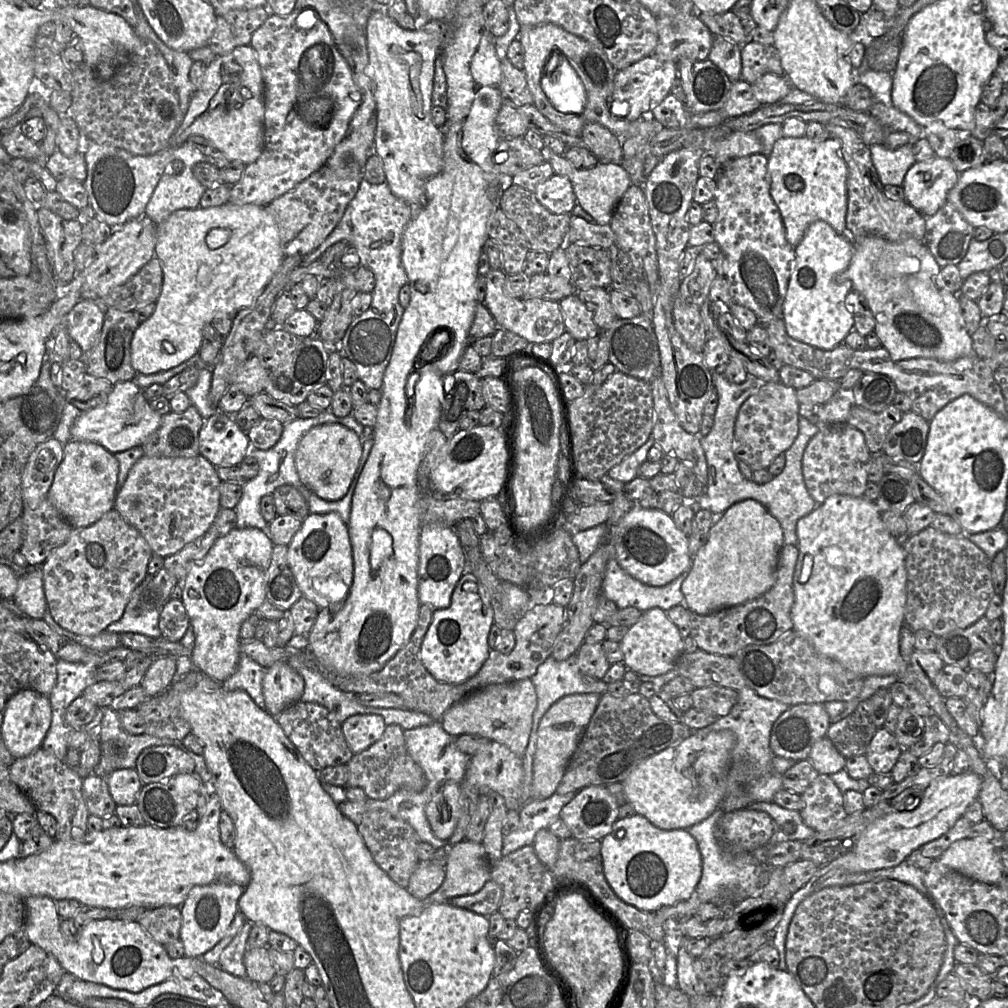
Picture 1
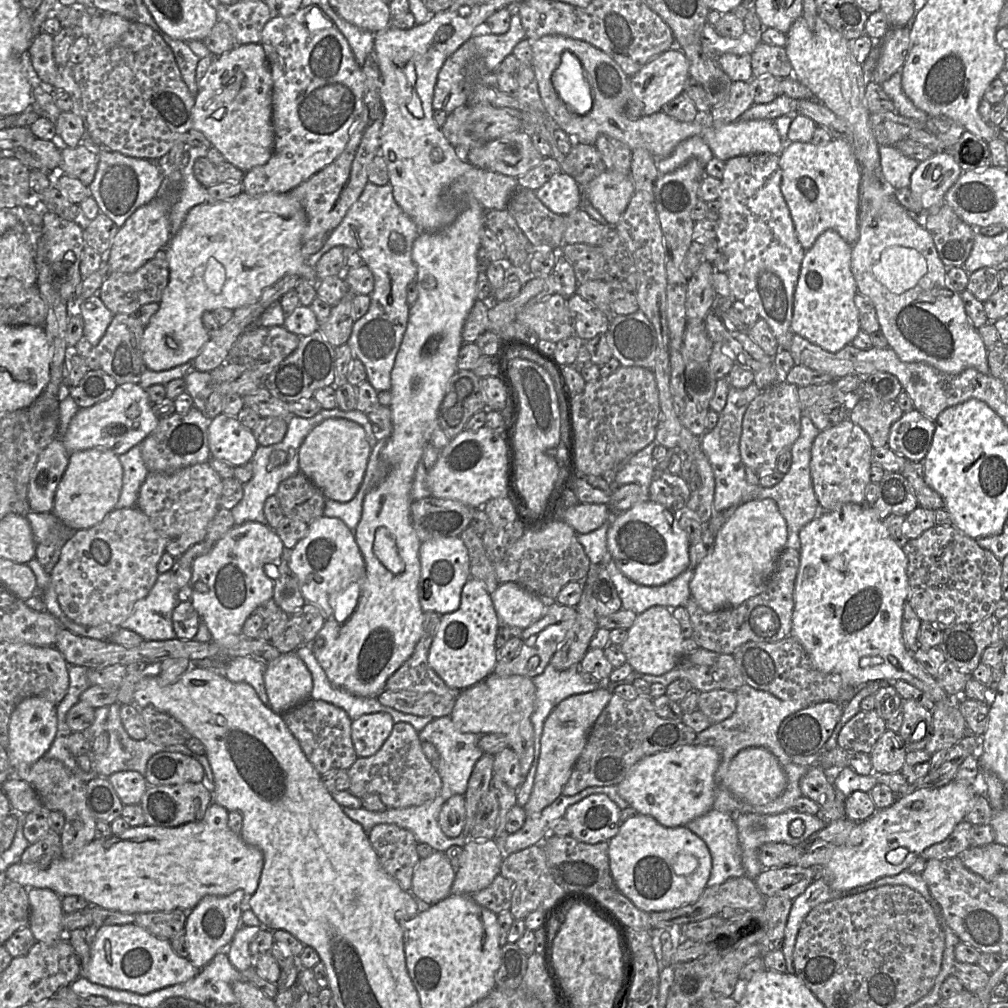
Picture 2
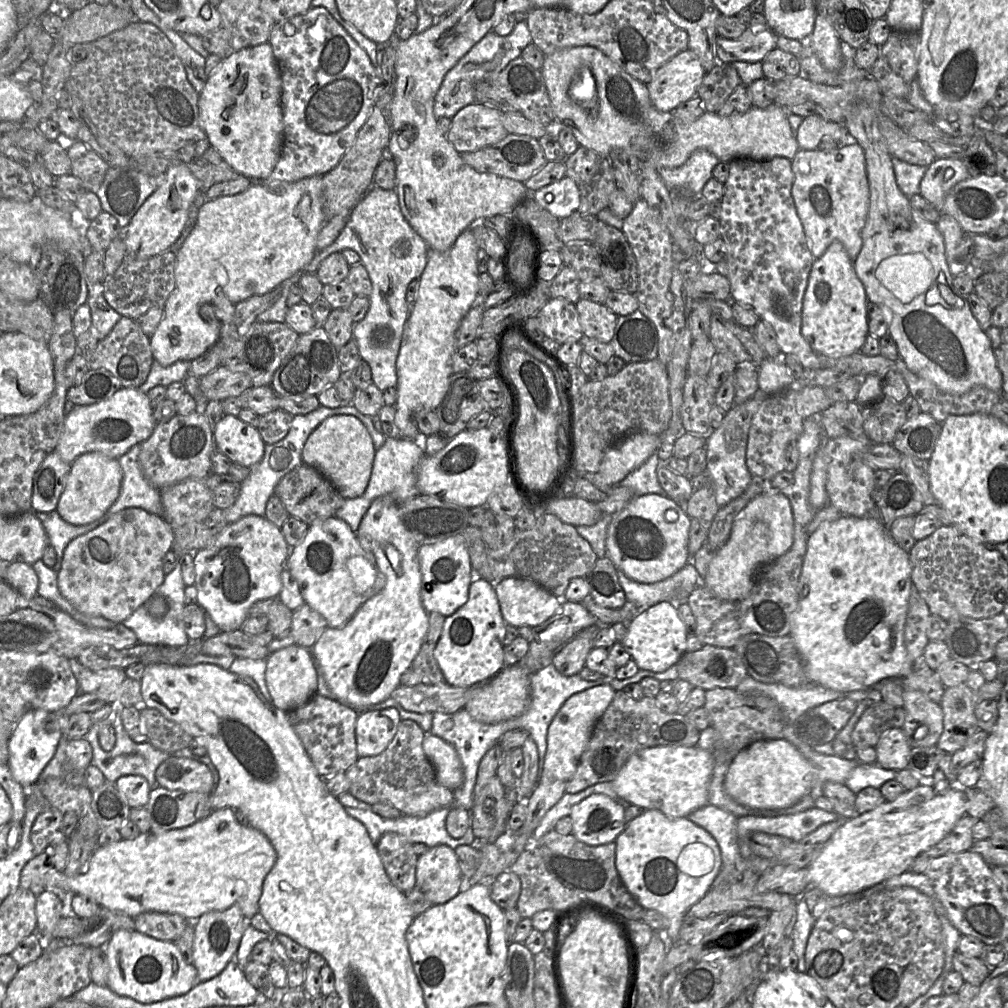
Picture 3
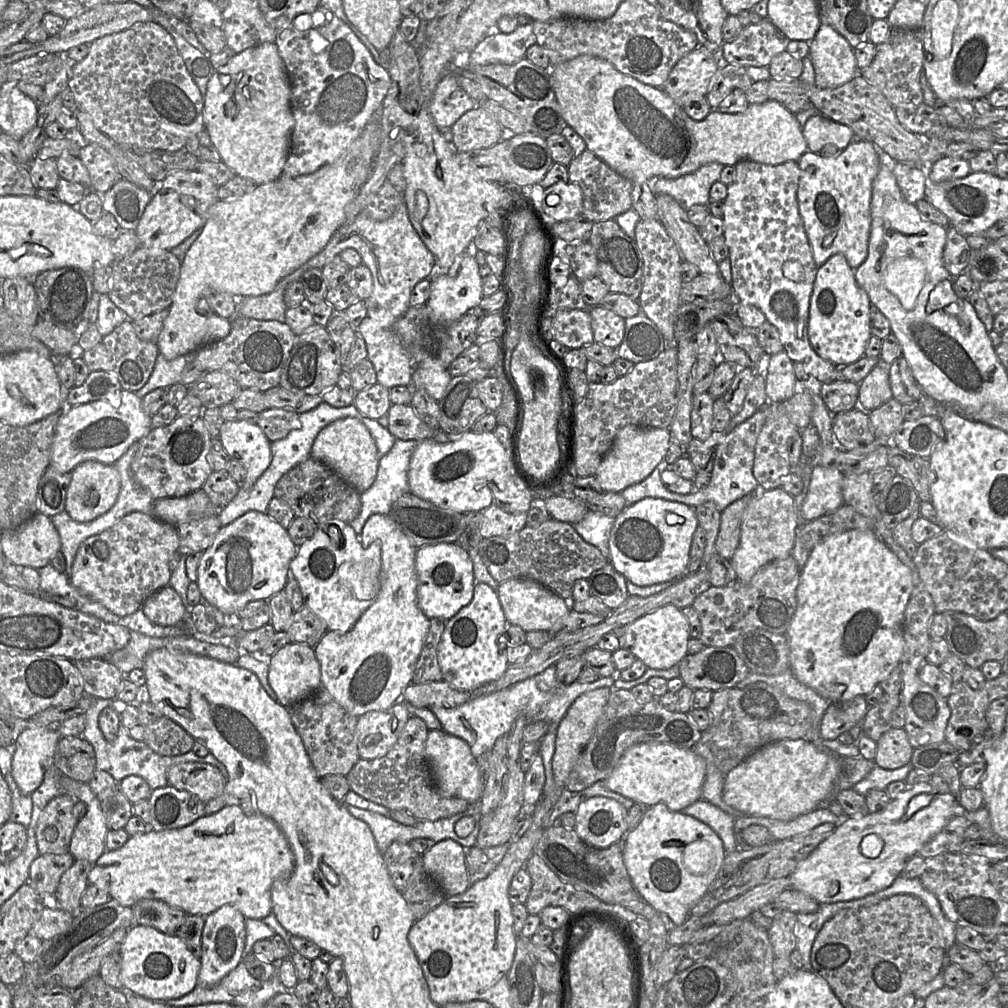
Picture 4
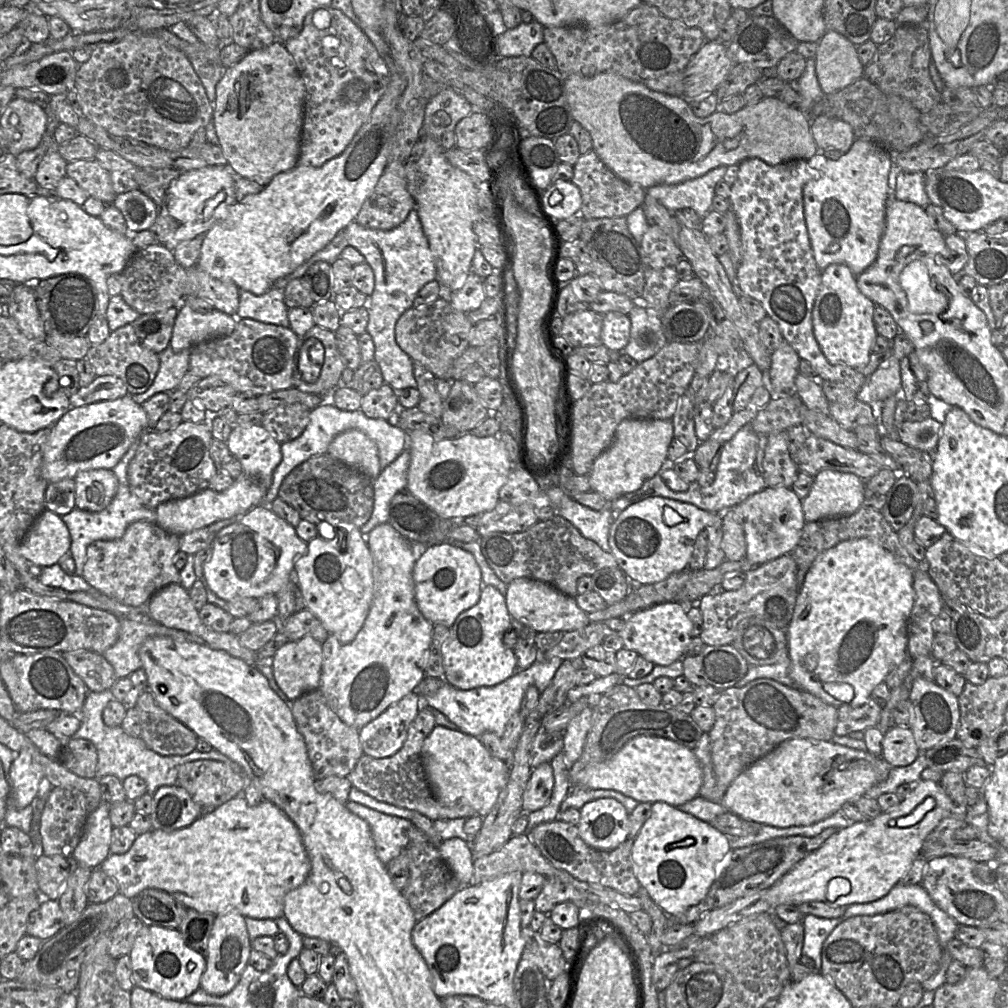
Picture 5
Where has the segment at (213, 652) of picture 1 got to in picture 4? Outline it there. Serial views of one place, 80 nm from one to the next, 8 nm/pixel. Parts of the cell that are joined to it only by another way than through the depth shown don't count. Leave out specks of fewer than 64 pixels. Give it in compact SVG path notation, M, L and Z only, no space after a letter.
M249 511L227 526L221 527L212 544L204 551L198 566L197 585L202 597L224 615L235 615L247 603L269 599L284 589L291 561L298 547L291 540L287 529L267 513Z

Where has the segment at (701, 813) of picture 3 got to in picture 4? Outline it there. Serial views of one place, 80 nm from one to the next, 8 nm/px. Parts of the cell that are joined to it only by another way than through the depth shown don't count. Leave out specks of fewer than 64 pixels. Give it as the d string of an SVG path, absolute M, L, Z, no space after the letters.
M704 799L697 800L681 812L710 826L721 838L726 853L737 850L732 815Z

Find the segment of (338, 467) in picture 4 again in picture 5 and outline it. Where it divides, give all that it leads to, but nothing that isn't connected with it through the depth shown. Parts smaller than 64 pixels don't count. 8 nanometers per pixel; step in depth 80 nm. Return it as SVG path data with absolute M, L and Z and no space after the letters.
M357 429L338 434L329 444L326 454L372 480L375 480L382 470L376 443Z

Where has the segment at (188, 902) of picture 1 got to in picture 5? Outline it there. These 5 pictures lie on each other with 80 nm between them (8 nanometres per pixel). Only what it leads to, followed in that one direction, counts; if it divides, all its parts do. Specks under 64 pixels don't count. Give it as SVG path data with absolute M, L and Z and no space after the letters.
M226 911L216 915L209 937L206 968L200 979L200 987L216 996L229 993L237 985L248 965L251 950L245 917L236 911Z

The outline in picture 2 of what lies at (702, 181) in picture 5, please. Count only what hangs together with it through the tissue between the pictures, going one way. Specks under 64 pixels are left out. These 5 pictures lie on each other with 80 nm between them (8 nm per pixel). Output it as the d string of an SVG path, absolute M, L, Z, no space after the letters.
M695 135L679 143L669 156L659 158L657 167L660 174L667 174L679 168L688 159L695 158L704 169L713 157L714 154L704 138Z

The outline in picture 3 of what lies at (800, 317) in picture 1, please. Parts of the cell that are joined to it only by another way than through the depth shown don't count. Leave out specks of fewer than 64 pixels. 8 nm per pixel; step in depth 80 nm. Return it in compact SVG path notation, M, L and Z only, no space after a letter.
M833 241L822 256L813 262L803 297L801 333L817 354L830 357L849 356L859 352L868 335L867 295L856 275L853 261L840 241Z

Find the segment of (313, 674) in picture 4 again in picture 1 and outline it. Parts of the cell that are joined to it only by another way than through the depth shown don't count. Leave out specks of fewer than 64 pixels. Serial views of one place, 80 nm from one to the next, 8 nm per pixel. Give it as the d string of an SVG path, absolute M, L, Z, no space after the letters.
M276 662L267 668L262 681L265 710L278 717L287 707L300 702L304 687L304 678L288 662Z

